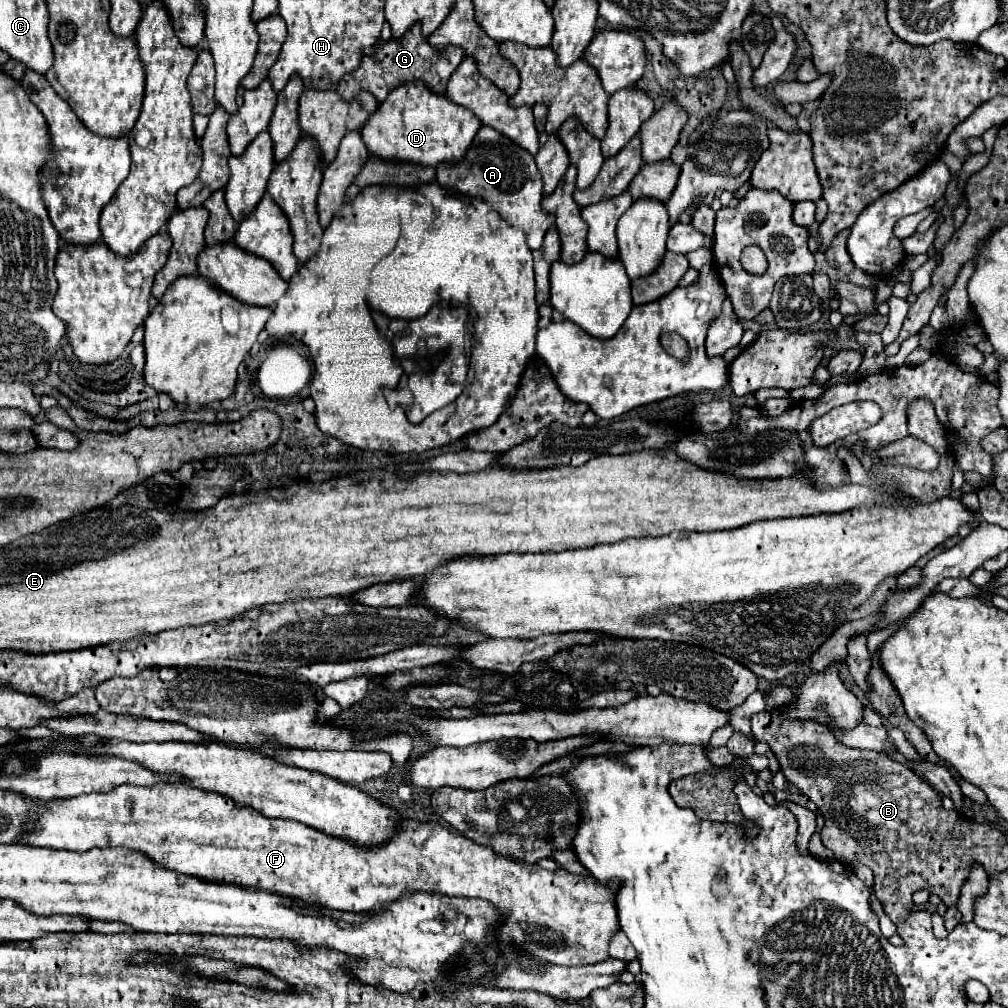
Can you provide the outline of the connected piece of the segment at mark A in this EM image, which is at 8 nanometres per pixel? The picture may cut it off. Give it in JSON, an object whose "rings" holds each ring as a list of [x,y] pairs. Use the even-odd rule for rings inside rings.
{"rings":[[[480,127],[466,157],[456,165],[438,165],[436,181],[442,187],[452,187],[464,195],[478,197],[500,213],[500,217],[526,233],[528,247],[540,249],[546,231],[554,225],[554,215],[542,211],[542,177],[534,163],[534,157],[520,149],[516,143],[494,131],[492,127]]]}

